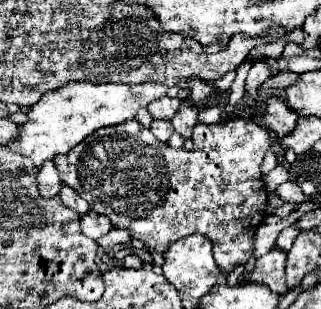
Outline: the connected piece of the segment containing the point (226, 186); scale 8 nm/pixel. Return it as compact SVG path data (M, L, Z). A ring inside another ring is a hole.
M232 117L212 125L196 123L192 141L192 151L172 149L166 143L160 143L150 129L132 119L116 127L94 131L68 155L56 155L54 163L62 183L72 187L84 201L88 201L96 213L110 217L114 227L128 229L134 239L140 239L146 247L160 253L166 251L172 241L200 233L212 241L214 259L218 261L218 267L228 273L234 265L246 263L250 259L252 237L266 215L266 199L262 203L264 181L260 165L272 145L272 137L268 129L256 125L254 121Z

